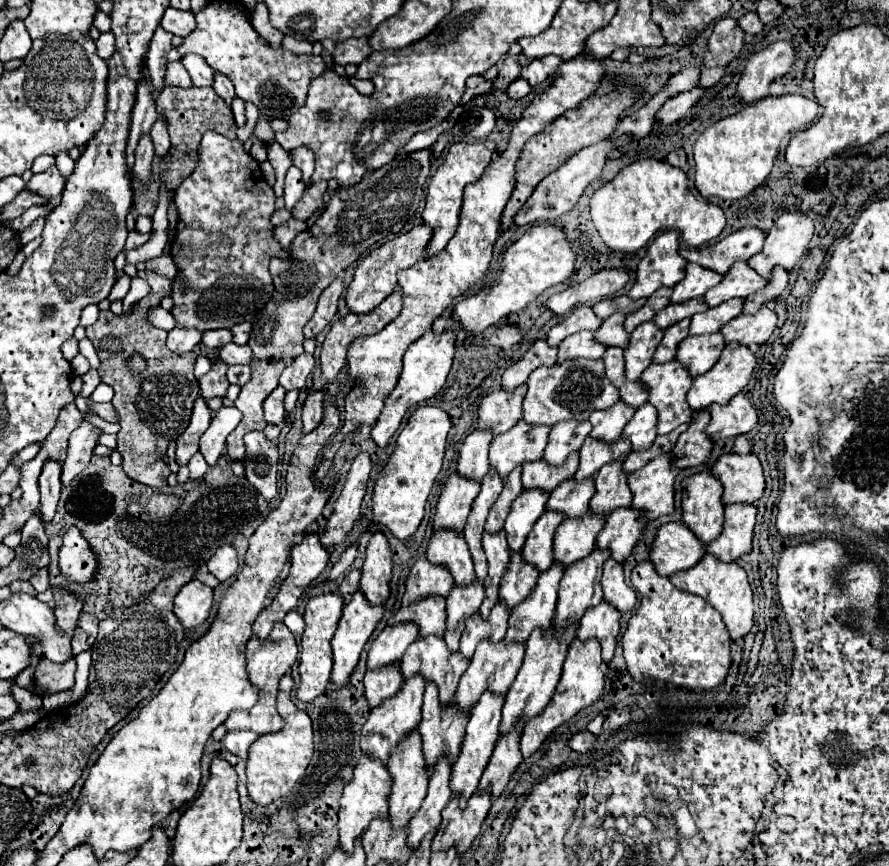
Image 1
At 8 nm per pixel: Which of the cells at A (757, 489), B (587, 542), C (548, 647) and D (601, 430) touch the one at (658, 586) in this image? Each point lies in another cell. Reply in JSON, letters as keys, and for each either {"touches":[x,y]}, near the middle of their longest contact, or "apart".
{"A":"apart","B":"apart","C":"apart","D":"apart"}

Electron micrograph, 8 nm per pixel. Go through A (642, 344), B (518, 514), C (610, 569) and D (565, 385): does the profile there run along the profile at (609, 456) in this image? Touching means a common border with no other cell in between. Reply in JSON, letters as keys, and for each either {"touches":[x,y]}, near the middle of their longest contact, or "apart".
{"A":"apart","B":"apart","C":"apart","D":"apart"}

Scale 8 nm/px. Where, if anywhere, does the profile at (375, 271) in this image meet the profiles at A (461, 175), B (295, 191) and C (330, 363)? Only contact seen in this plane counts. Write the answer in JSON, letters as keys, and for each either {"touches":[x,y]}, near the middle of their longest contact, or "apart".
{"A":{"touches":[429,238]},"B":"apart","C":{"touches":[374,307]}}

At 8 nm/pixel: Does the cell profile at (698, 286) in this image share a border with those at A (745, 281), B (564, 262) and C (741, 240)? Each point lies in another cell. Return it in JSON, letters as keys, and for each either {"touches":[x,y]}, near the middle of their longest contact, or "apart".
{"A":{"touches":[713,286]},"B":"apart","C":{"touches":[705,267]}}

